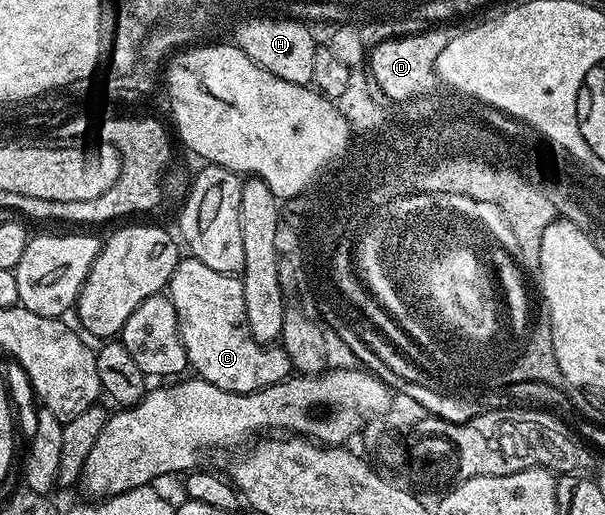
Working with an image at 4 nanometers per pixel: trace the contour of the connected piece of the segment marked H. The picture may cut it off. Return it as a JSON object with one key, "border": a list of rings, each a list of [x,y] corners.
{"border":[[[283,16],[283,18],[248,18],[240,26],[238,45],[254,64],[269,70],[274,76],[290,84],[308,86],[314,76],[314,58],[318,43],[309,27],[303,21]]]}

